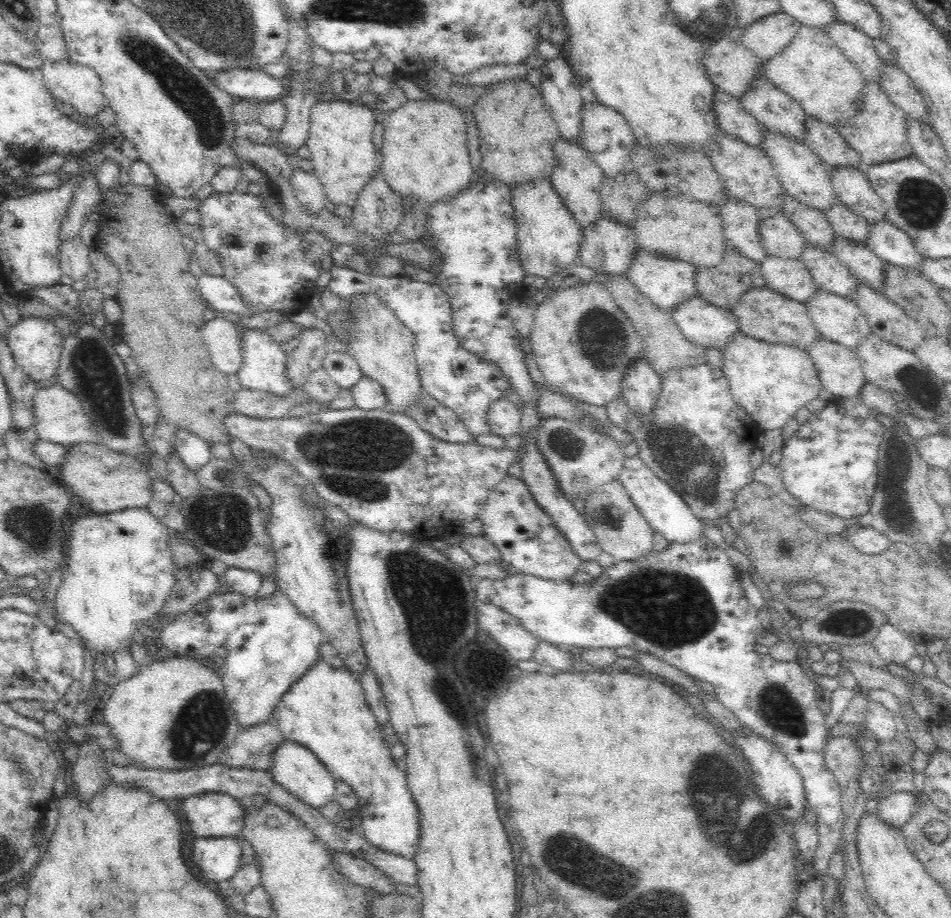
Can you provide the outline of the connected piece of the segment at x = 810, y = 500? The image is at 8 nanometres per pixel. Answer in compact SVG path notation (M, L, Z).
M836 398L818 414L811 414L808 422L800 426L798 431L783 444L782 458L778 466L781 469L785 490L795 496L801 504L818 512L836 515L848 522L865 518L872 495L877 488L877 460L885 431L885 427L874 412L869 410L860 398Z

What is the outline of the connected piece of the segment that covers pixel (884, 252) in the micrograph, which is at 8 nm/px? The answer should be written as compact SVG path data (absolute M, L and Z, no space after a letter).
M888 220L869 225L866 245L884 263L912 271L921 270L923 256L916 250L910 237Z

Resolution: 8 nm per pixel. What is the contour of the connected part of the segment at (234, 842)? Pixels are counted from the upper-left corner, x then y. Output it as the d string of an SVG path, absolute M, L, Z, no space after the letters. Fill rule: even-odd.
M195 838L194 842L192 842L190 860L200 869L204 879L208 879L208 884L215 885L222 882L222 880L230 880L239 870L242 846L237 838Z

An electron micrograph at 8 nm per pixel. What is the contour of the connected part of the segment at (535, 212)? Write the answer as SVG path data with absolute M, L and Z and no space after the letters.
M542 179L536 183L514 185L511 191L517 224L518 256L524 276L547 279L572 263L579 262L579 244L583 237L580 225L576 224L572 213L564 207L551 181Z

